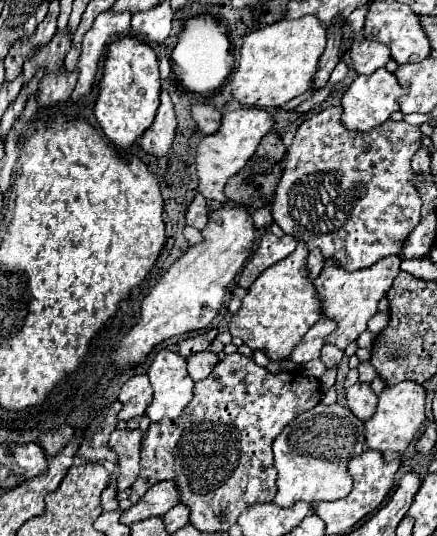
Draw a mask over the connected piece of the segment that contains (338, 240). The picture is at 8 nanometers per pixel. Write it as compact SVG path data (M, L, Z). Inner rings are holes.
M327 107L323 109L321 113L313 115L311 119L303 121L299 127L297 127L297 135L291 143L291 147L287 149L287 155L285 155L285 163L283 163L283 175L281 175L281 181L275 189L275 197L273 197L273 221L285 231L285 235L291 235L293 239L301 239L305 241L307 249L321 249L323 257L325 259L335 259L345 271L357 271L357 269L367 269L371 265L375 265L379 259L383 257L389 257L389 255L399 255L401 249L403 249L403 243L407 241L409 233L417 227L421 215L421 199L419 199L419 193L411 181L413 177L413 171L411 171L411 157L413 153L421 147L421 131L419 127L415 125L409 125L407 121L387 121L383 125L377 125L375 129L367 131L367 133L359 133L359 131L347 131L343 127L343 123L339 121L341 117L341 109L339 107Z

